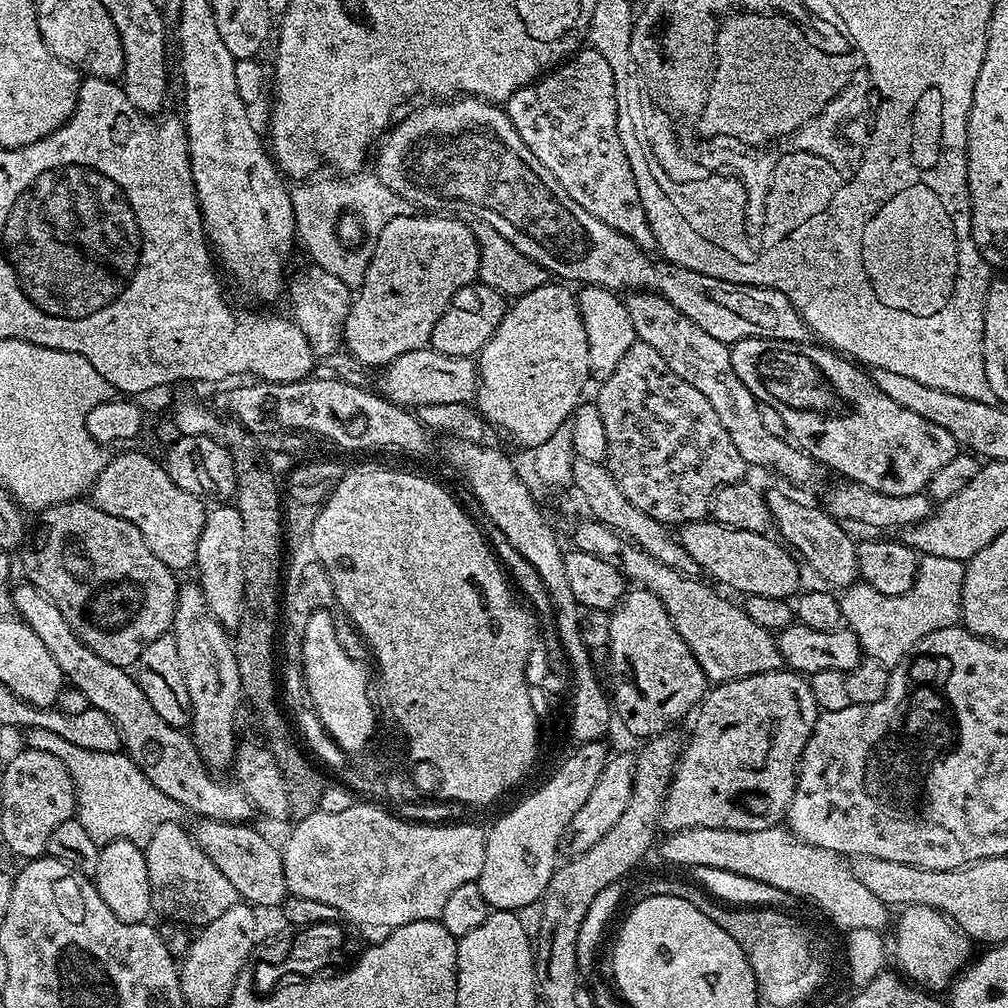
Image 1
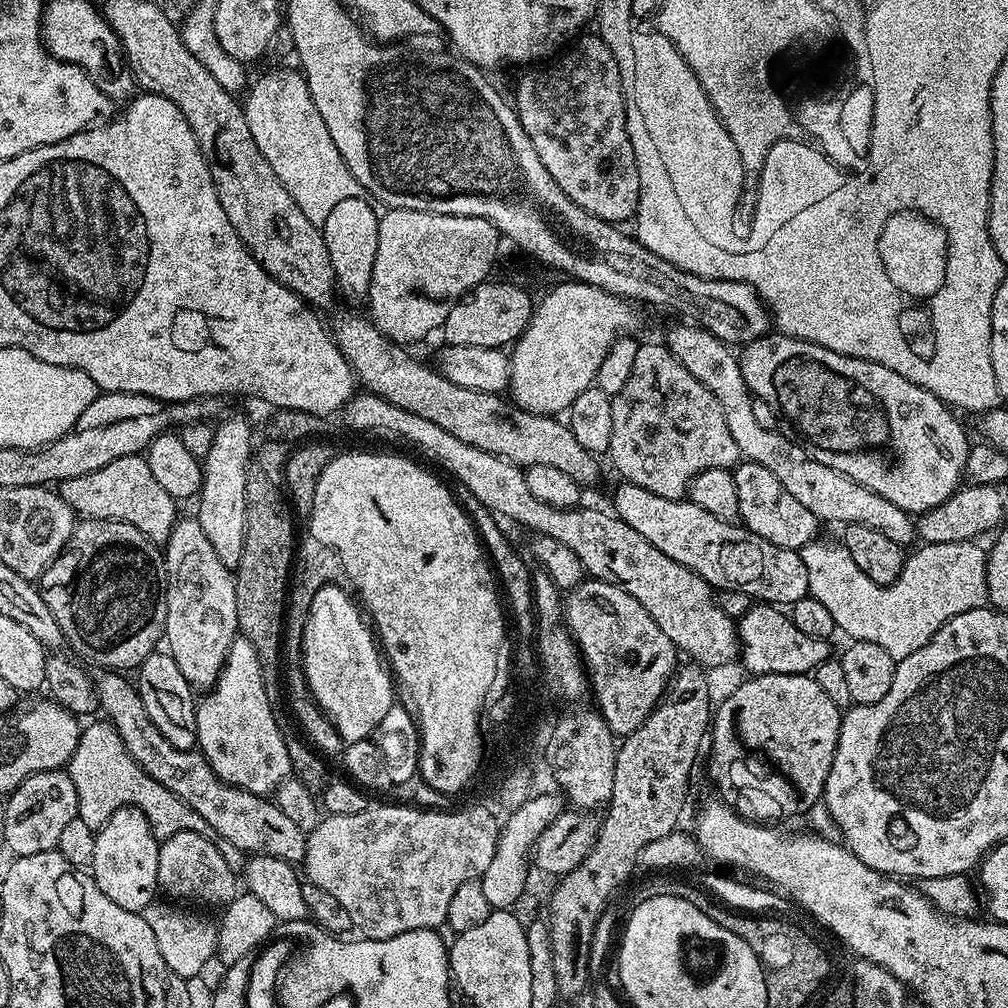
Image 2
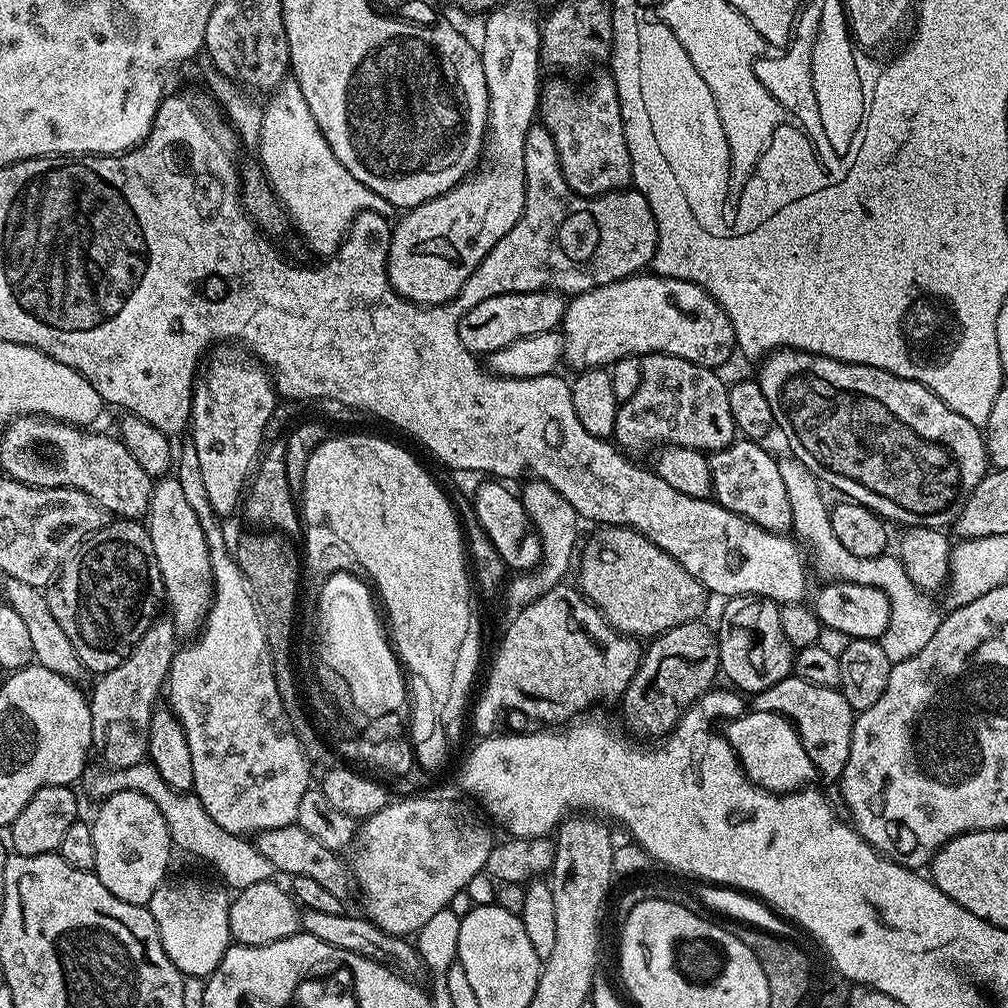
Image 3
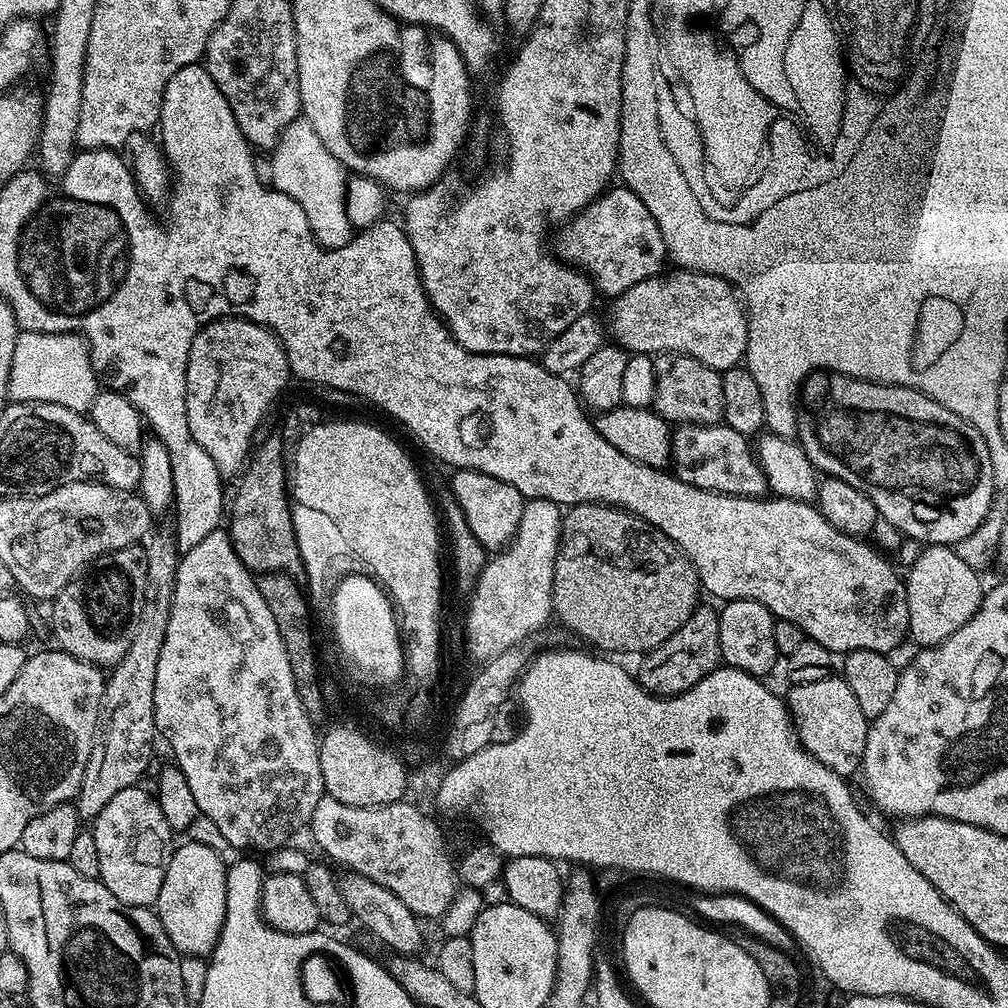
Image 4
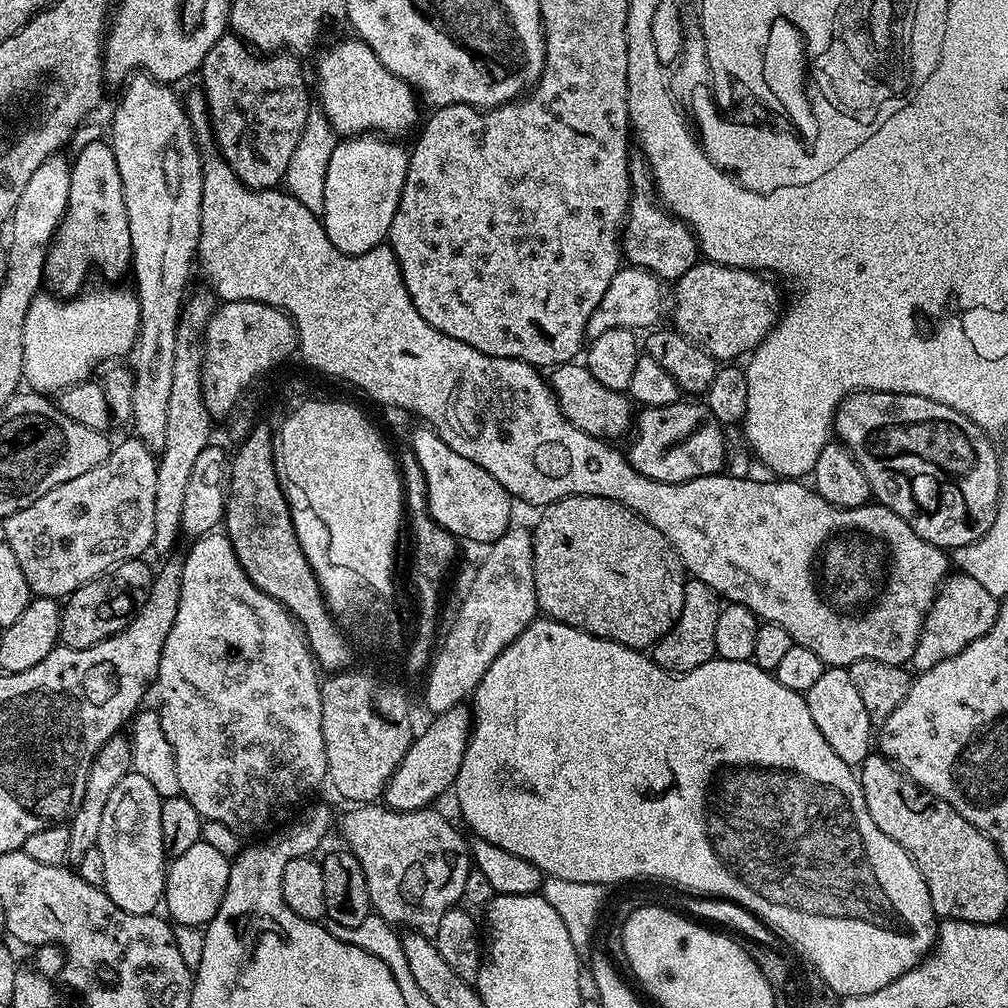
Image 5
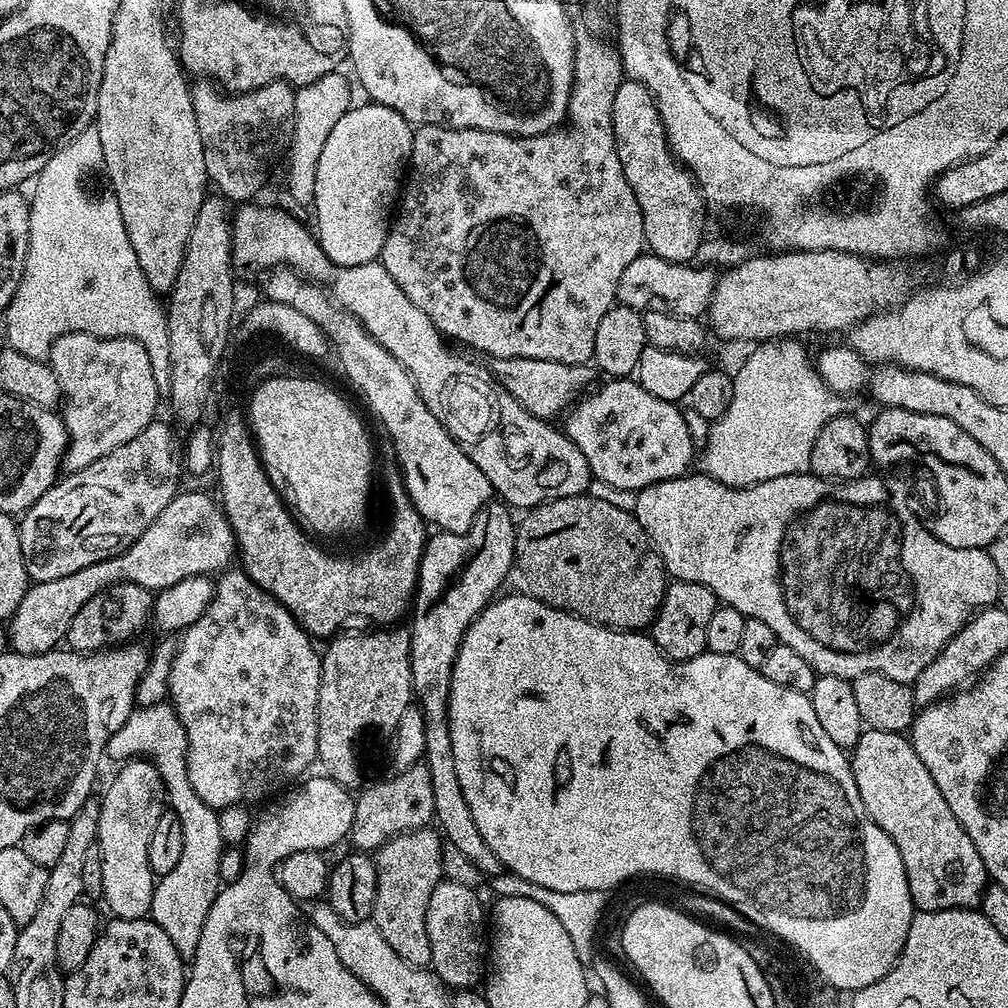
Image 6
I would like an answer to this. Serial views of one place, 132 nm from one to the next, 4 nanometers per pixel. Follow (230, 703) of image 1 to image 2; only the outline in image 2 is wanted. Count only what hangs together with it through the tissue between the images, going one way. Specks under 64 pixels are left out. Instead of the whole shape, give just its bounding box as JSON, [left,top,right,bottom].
[162,518,240,690]

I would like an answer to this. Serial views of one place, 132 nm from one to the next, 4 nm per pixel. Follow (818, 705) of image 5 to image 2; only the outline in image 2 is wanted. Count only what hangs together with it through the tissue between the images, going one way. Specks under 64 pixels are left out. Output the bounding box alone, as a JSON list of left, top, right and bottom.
[708,674,842,809]

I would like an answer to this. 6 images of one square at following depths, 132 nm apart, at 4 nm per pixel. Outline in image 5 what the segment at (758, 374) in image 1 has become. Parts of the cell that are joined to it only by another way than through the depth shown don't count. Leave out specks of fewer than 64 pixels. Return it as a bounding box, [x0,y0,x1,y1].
[834,392,1001,550]

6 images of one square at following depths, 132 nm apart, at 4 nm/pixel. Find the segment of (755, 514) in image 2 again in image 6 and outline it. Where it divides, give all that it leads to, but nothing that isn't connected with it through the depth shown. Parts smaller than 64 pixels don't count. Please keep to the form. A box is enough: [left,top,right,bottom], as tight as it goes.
[562,378,692,494]

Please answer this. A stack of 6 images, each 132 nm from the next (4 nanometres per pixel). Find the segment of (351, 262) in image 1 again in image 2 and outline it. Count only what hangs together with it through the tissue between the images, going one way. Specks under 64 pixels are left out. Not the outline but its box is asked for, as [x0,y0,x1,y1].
[242,68,365,226]

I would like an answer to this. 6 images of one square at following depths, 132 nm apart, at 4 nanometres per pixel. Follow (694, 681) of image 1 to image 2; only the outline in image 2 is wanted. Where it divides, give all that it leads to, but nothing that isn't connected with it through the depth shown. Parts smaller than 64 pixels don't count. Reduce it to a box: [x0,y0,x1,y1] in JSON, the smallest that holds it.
[564,580,678,737]

